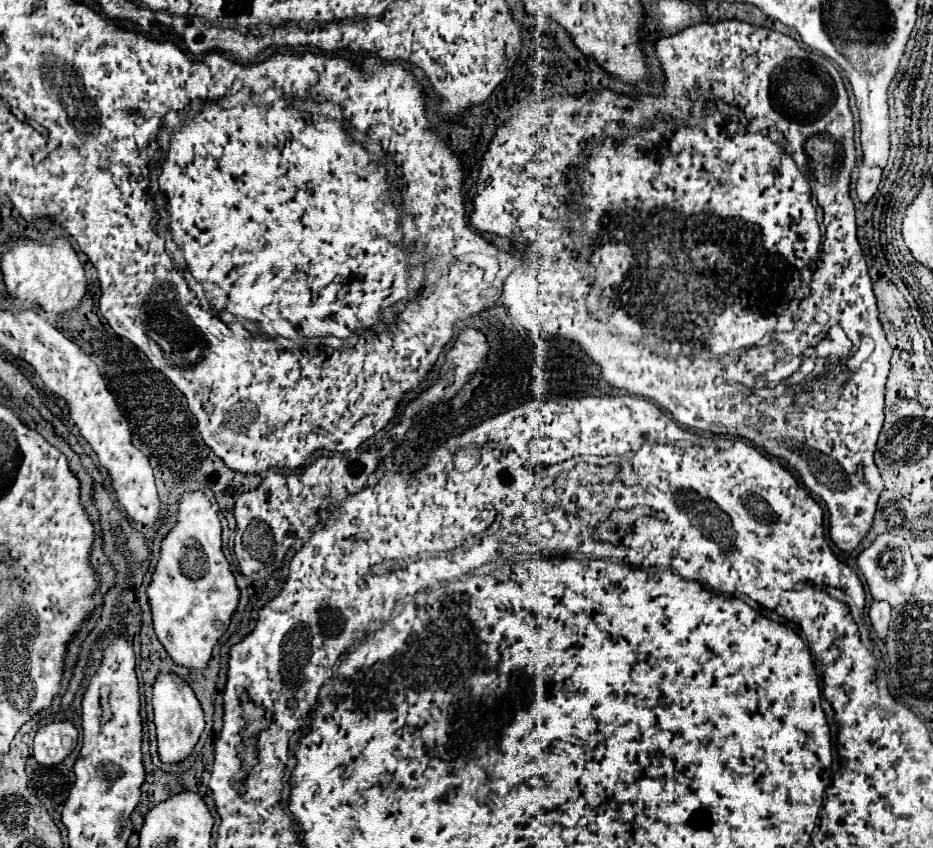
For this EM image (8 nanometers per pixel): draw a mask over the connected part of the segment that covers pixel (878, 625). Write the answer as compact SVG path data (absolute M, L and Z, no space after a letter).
M874 600L872 606L870 606L870 620L872 620L874 630L876 630L882 638L886 638L888 620L890 620L890 604L888 604L888 602L880 602L880 600Z

